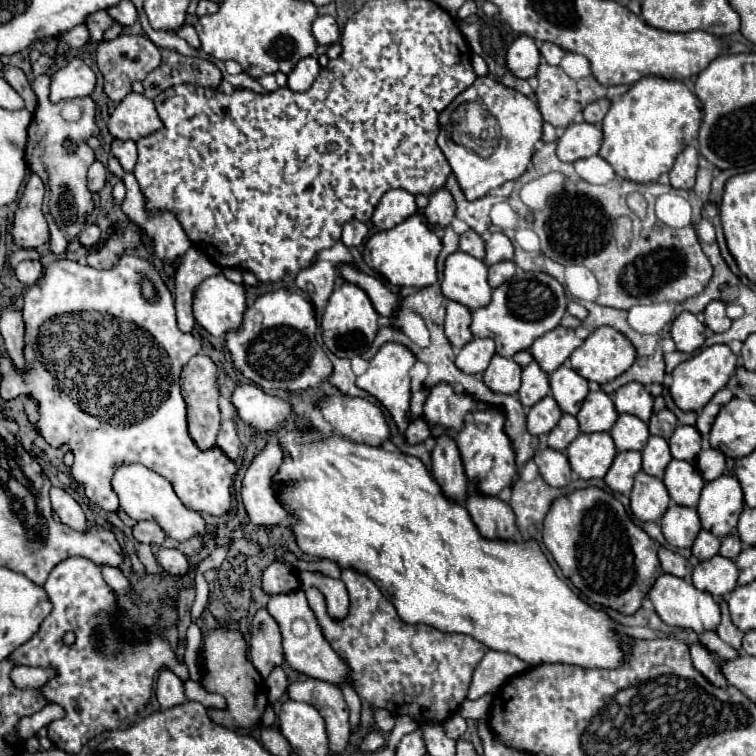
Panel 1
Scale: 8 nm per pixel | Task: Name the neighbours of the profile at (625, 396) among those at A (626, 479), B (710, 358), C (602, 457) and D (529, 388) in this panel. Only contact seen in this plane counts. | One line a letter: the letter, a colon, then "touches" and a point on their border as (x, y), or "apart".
A: apart
B: apart
C: apart
D: apart

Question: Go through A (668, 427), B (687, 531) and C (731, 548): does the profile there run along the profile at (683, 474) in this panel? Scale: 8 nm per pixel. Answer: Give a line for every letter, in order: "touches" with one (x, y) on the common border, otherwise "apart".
A: apart
B: touches (682, 505)
C: apart

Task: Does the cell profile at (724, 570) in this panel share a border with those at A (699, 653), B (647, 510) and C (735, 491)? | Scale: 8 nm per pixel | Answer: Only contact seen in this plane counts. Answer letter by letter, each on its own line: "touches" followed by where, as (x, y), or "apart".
A: apart
B: apart
C: apart

